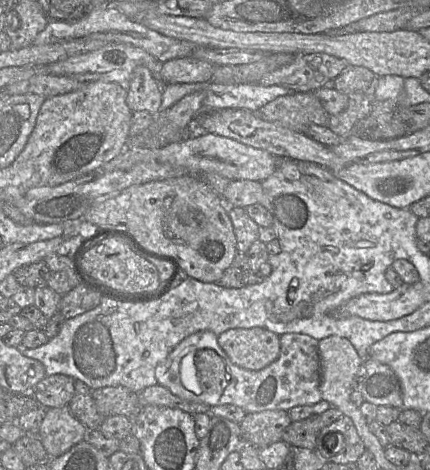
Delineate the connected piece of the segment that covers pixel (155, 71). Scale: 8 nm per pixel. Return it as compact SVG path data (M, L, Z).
M109 43L99 49L87 53L75 55L64 60L60 60L46 66L43 71L57 76L68 76L81 83L91 81L116 82L127 84L134 69L137 66L145 66L150 70L153 77L163 84L160 73L162 62L148 54L139 47L130 44Z

